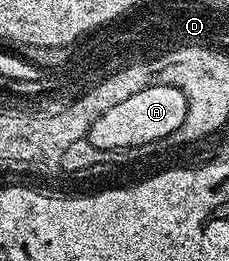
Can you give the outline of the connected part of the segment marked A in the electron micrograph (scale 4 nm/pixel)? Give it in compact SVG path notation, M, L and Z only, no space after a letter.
M152 86L143 88L143 92L135 92L135 96L123 100L123 104L115 104L115 108L107 108L107 112L91 124L87 137L100 150L126 150L177 134L185 126L186 116L187 96L183 96L179 88Z

